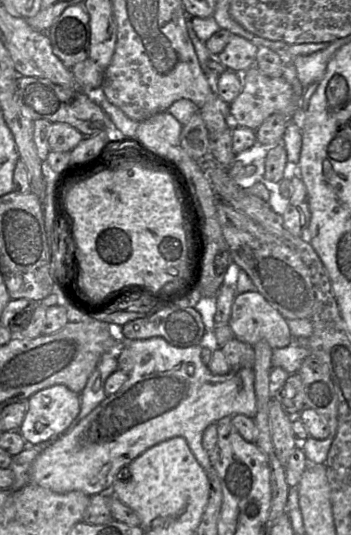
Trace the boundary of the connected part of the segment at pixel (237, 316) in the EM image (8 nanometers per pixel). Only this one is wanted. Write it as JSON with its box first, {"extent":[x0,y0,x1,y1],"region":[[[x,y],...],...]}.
{"extent":[228,291,292,349],"region":[[[258,291],[236,294],[228,325],[235,338],[252,346],[259,341],[267,342],[272,349],[292,344],[292,335],[286,320]]]}

